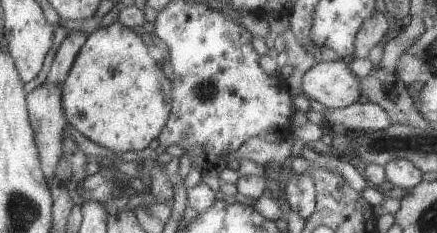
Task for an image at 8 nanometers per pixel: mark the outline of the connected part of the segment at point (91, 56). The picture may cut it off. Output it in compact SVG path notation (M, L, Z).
M119 21L99 27L88 36L64 81L63 89L68 123L86 138L115 153L147 149L153 139L159 139L172 114L173 83L169 82L160 63L149 53L147 38L140 37L133 28Z

